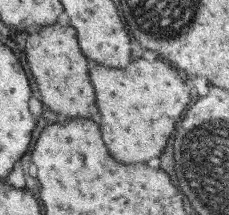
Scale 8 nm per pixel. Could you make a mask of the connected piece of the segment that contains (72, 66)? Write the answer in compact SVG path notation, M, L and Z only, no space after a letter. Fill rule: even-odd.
M57 23L53 27L45 27L37 33L33 33L27 39L27 61L29 61L31 75L35 77L35 83L39 85L41 101L51 111L63 113L69 117L85 117L85 119L93 119L97 115L95 93L93 93L93 85L89 81L87 59L79 47L73 27ZM53 85L55 85L55 91L53 91ZM53 95L55 95L55 105L53 105Z

